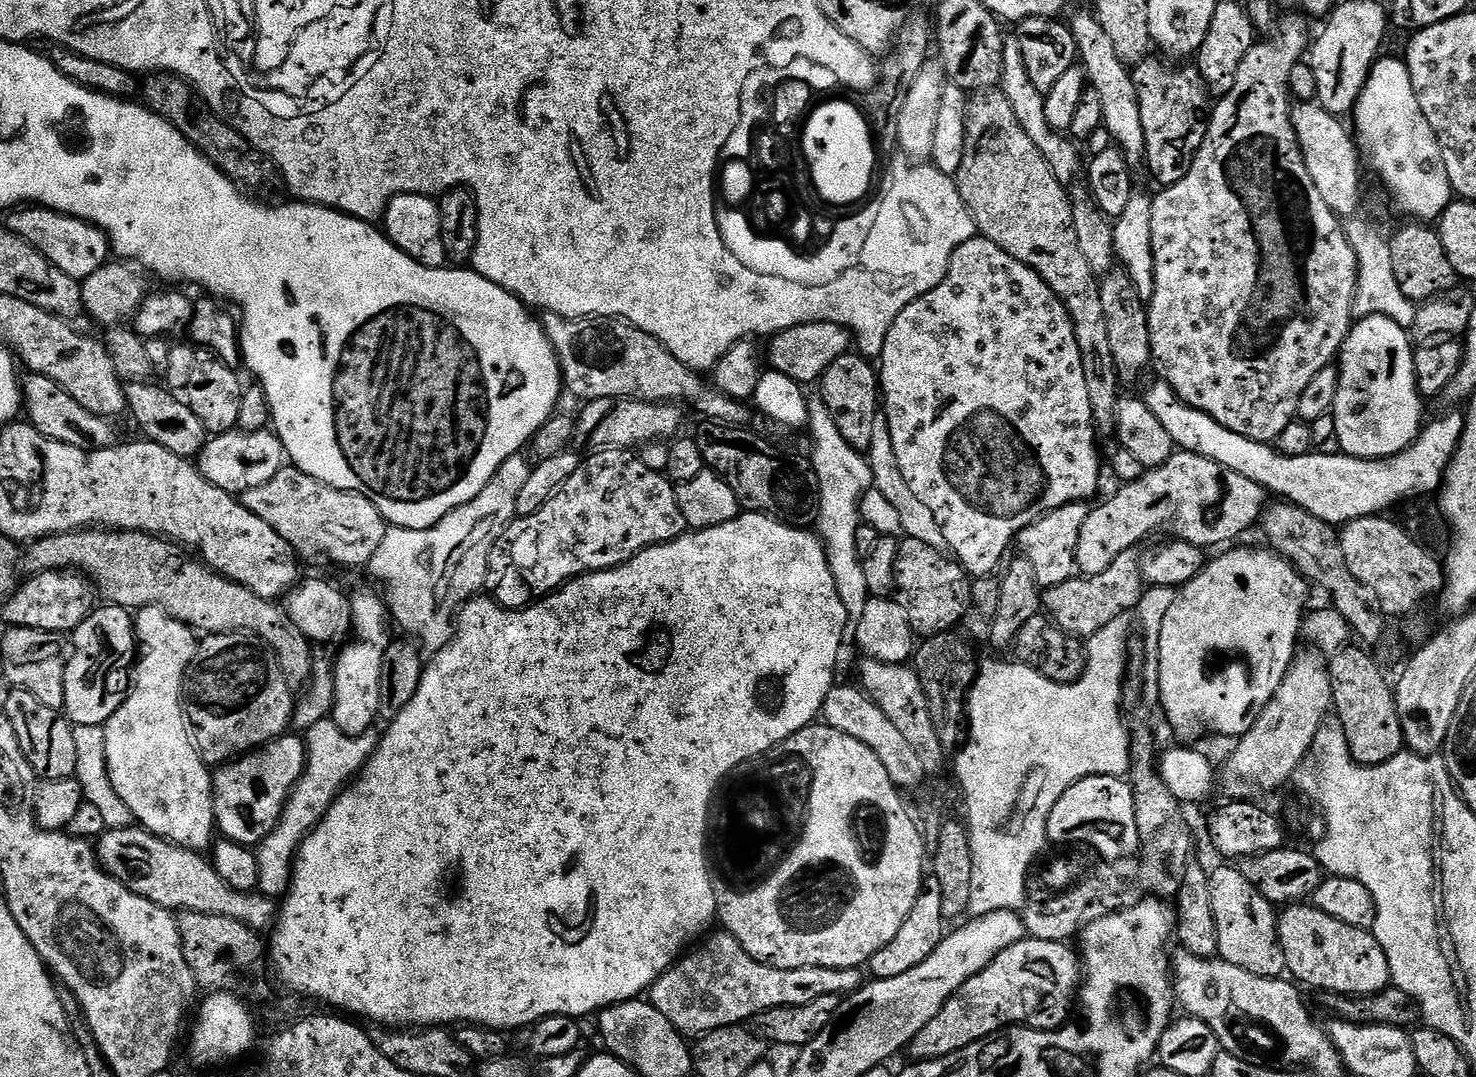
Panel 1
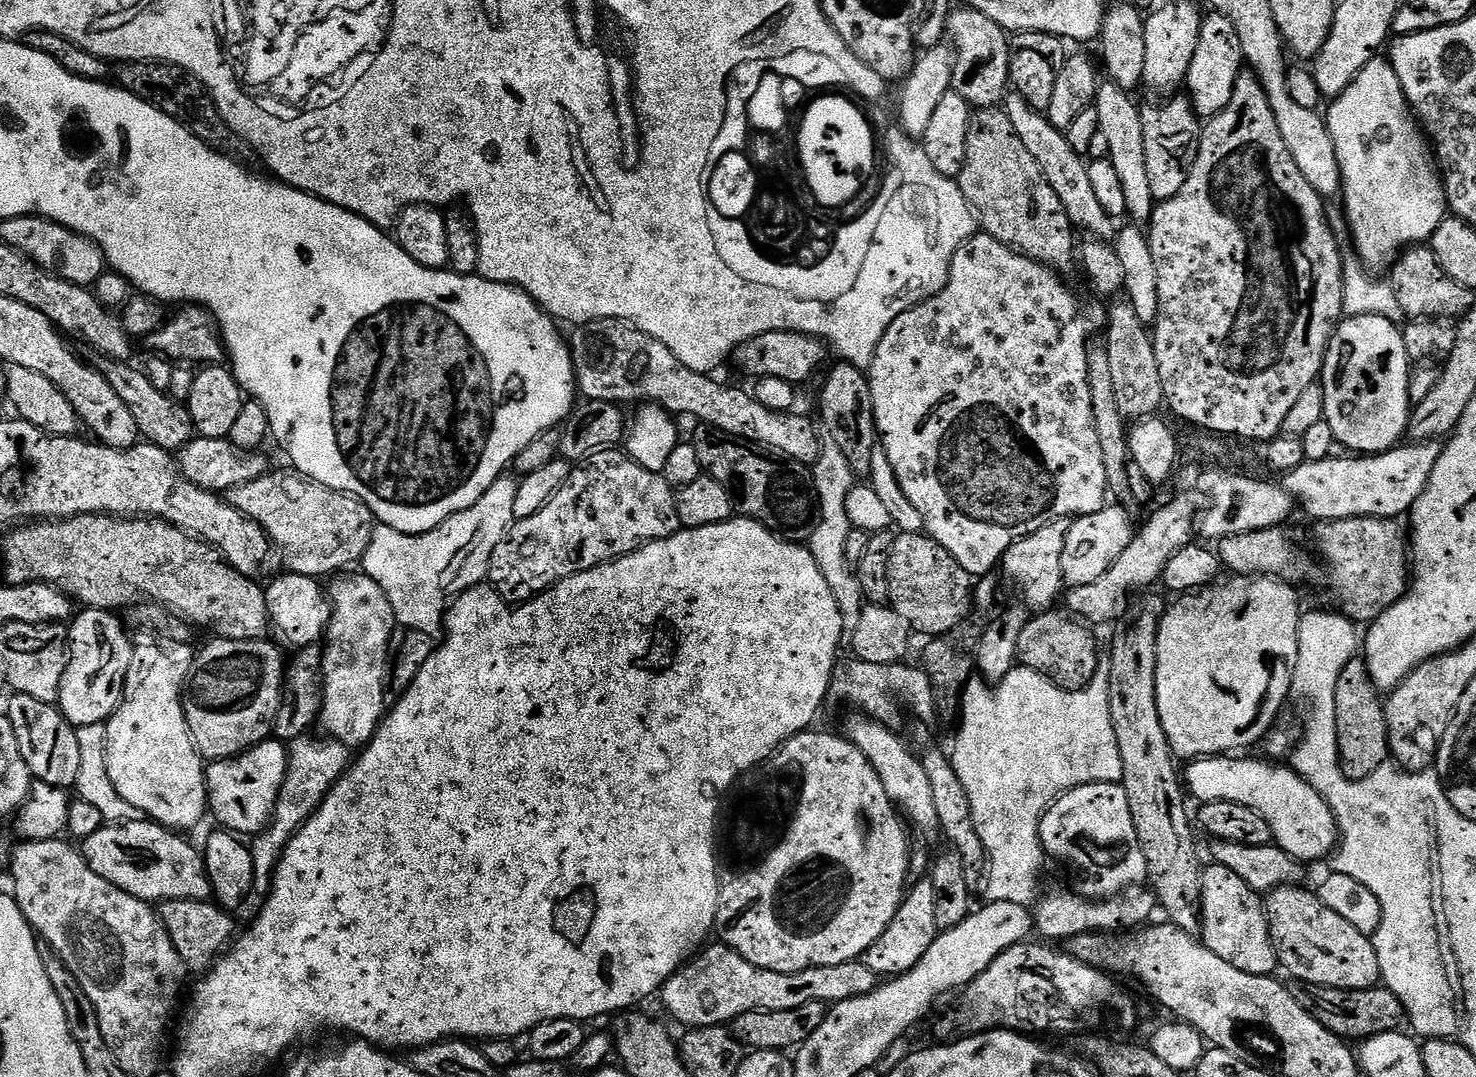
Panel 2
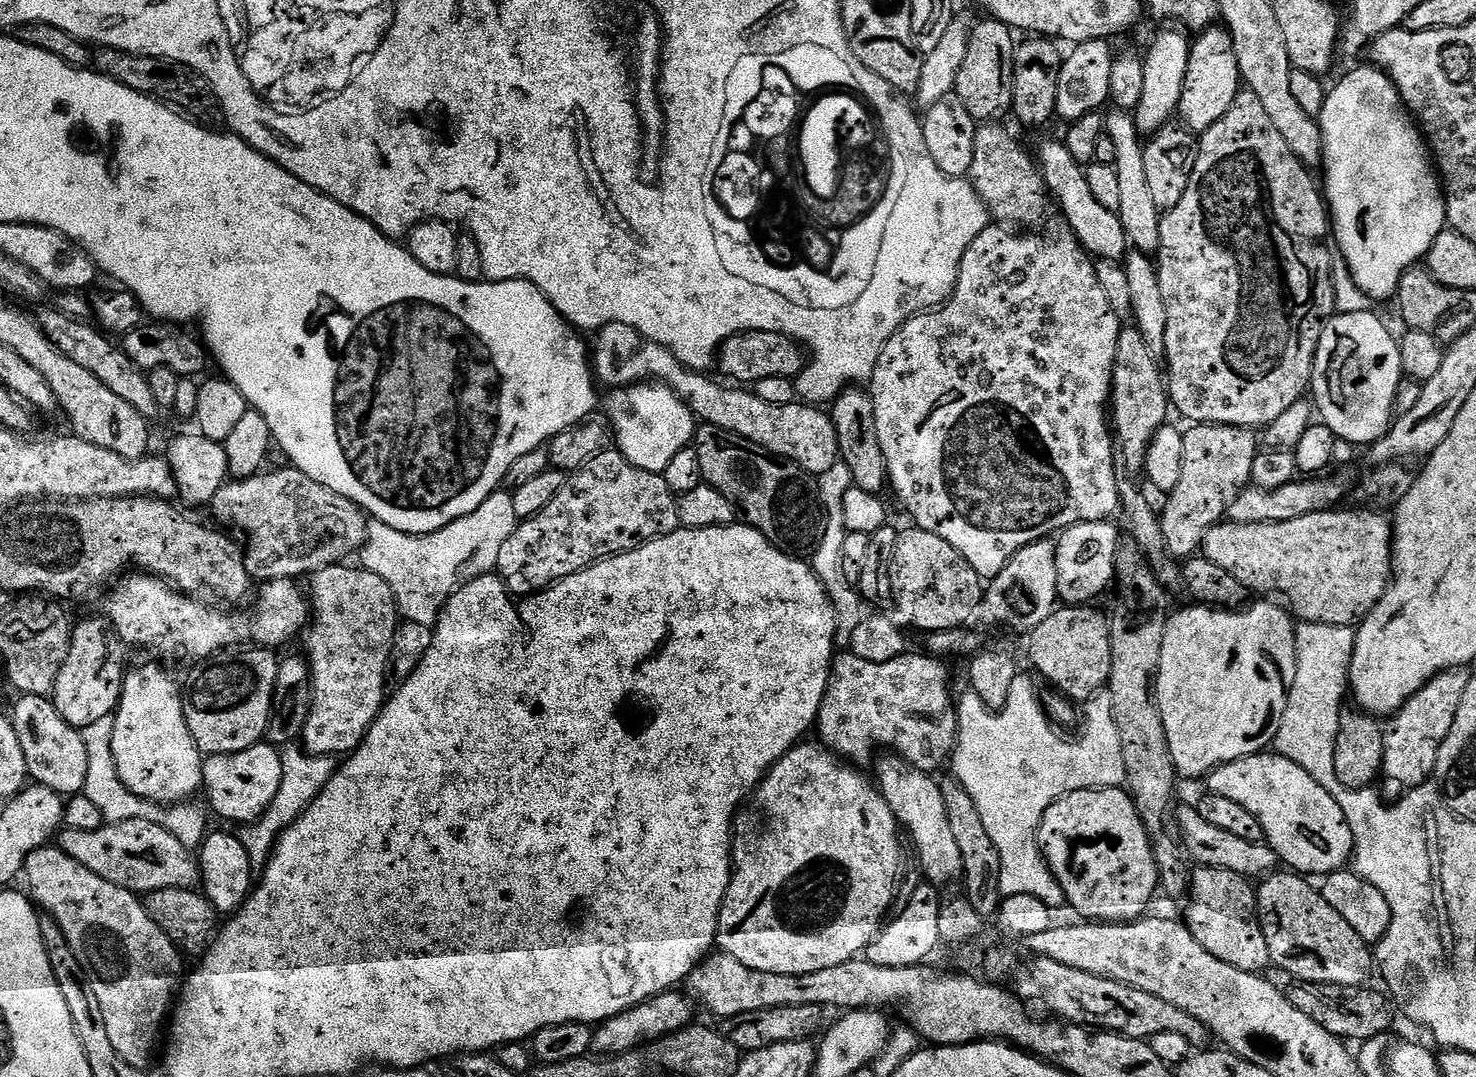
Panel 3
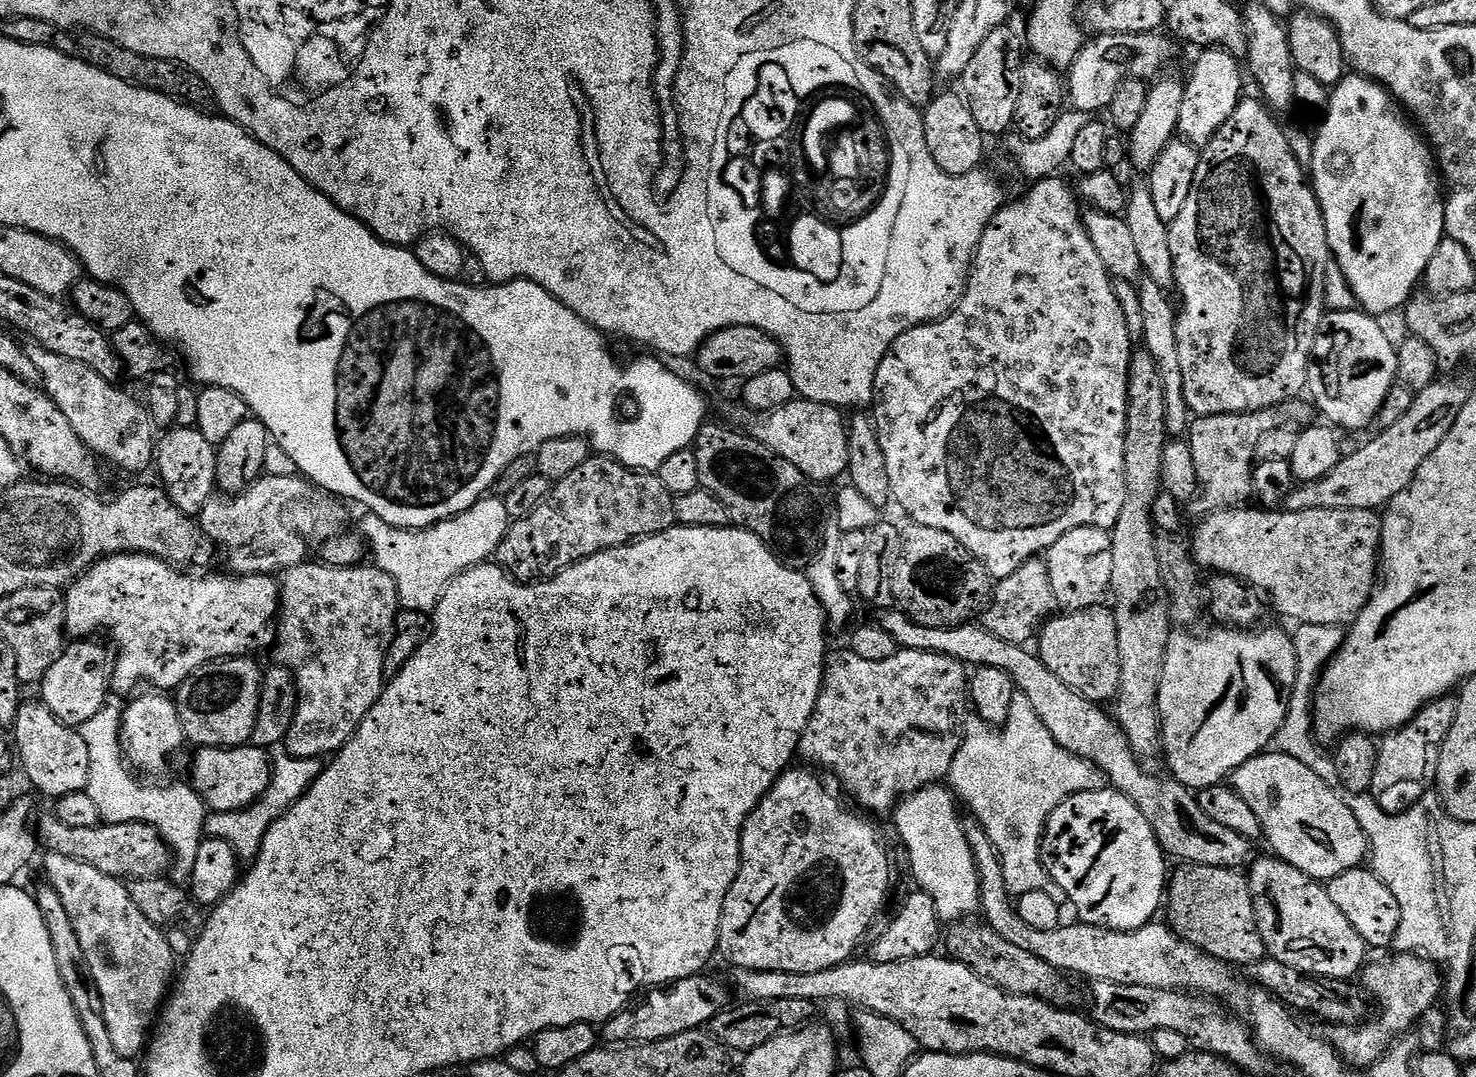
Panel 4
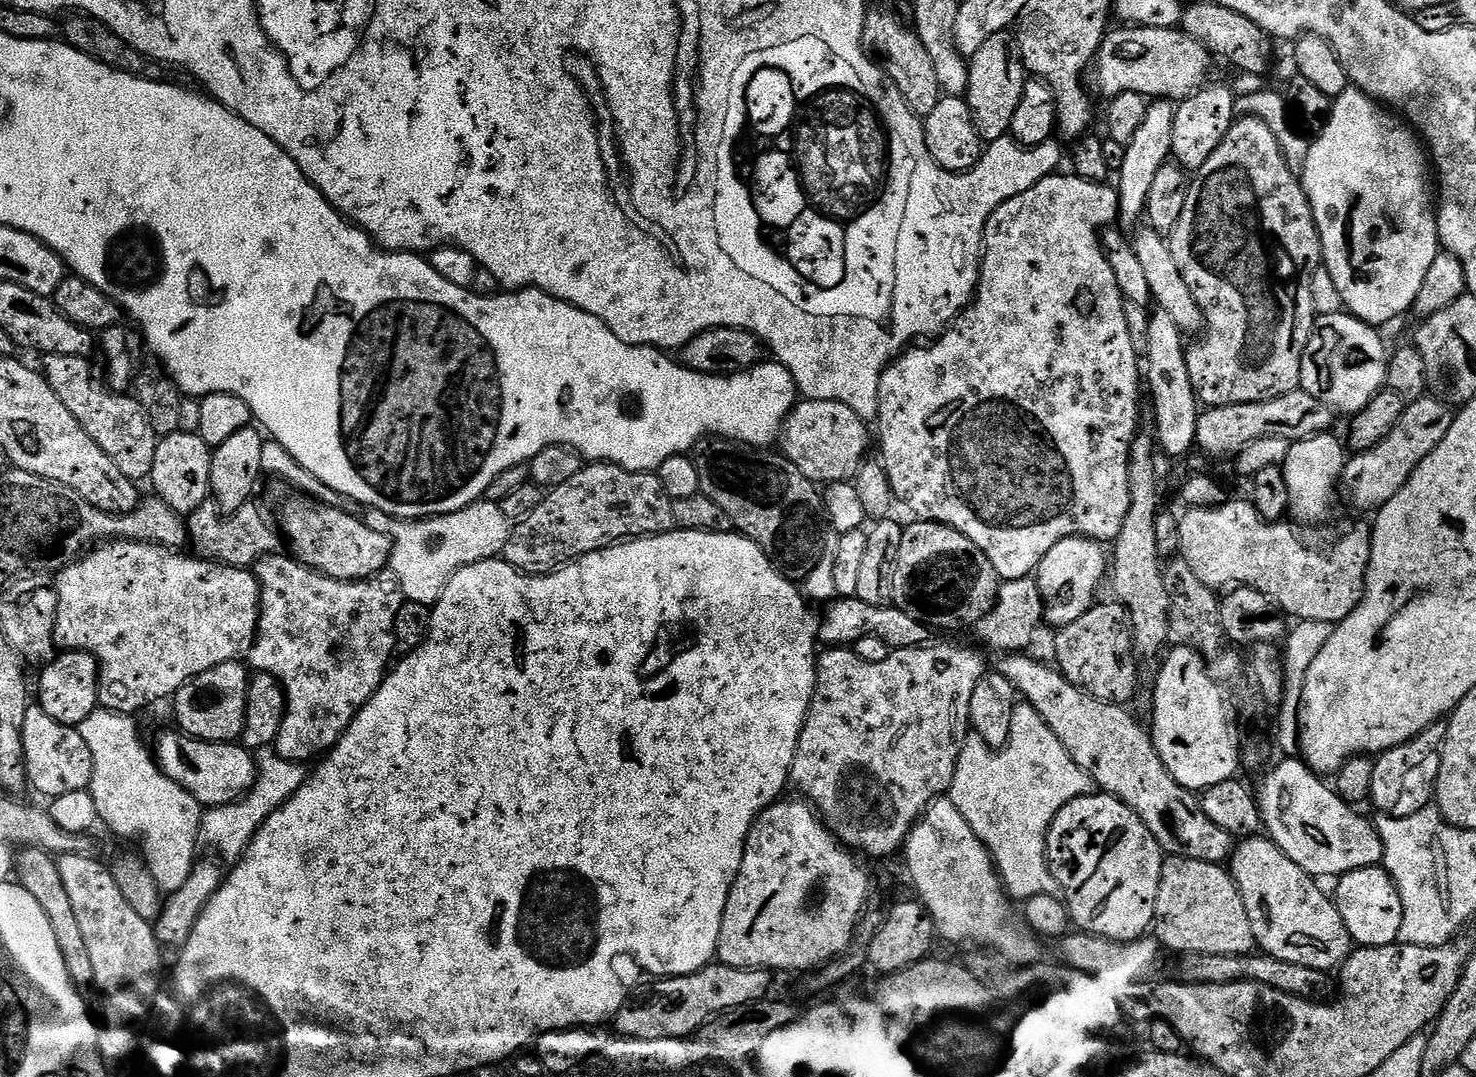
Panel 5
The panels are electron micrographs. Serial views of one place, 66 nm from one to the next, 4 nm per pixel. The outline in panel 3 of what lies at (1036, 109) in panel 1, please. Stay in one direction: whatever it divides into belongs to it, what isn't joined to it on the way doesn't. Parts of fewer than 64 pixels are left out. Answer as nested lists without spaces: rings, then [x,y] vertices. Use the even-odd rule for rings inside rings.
[[[1059,139],[1044,141],[1039,150],[1036,150],[1036,160],[1044,176],[1049,197],[1054,198],[1055,203],[1056,200],[1060,203],[1063,223],[1071,228],[1085,252],[1096,260],[1123,261],[1130,251],[1126,230],[1122,230],[1119,215],[1106,210],[1106,206],[1094,198],[1085,165],[1079,164]]]

